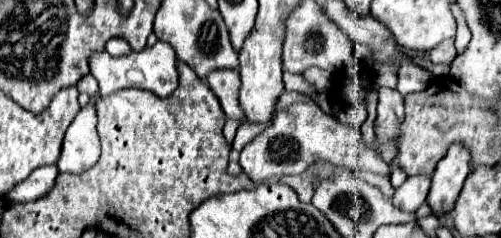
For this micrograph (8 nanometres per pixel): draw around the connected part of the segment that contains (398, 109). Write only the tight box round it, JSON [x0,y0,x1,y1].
[376,88,404,162]

